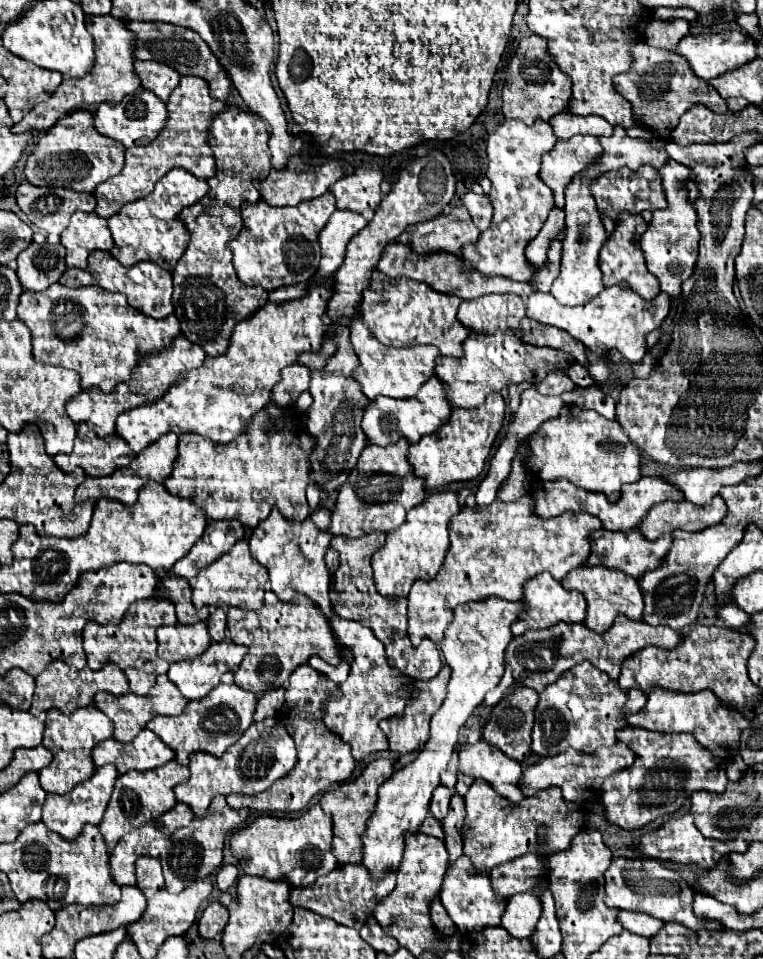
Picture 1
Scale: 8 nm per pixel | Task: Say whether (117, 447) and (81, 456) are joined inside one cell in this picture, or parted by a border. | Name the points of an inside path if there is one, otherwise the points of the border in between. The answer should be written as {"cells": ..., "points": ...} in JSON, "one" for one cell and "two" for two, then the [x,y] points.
{"cells":"one","points":[[104,462]]}

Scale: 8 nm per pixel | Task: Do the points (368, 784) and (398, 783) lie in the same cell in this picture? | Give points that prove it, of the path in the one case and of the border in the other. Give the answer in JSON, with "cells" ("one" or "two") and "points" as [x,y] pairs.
{"cells":"two","points":[[362,864],[364,848],[362,837],[365,836],[367,822],[377,809],[378,789],[384,781],[387,781],[393,775],[395,768]]}

